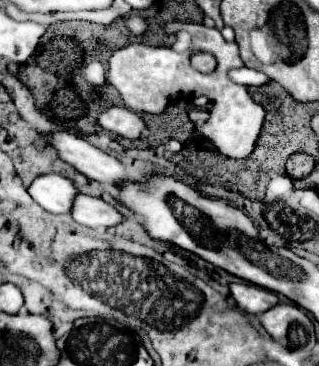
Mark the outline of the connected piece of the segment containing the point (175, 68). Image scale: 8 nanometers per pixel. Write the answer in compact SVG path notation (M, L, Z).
M172 22L166 26L174 26L174 30L182 26L180 30L190 32L194 50L202 50L202 52L210 52L214 55L217 61L214 72L212 74L196 72L190 66L188 52L176 52L170 46L134 44L134 46L116 50L110 56L110 60L108 60L110 68L108 68L106 82L118 90L124 106L130 108L132 112L162 114L166 110L166 106L180 96L186 96L186 98L206 96L212 102L212 110L210 110L210 120L206 124L206 130L200 130L200 136L210 140L214 144L214 148L226 158L234 158L234 160L248 158L250 152L254 152L254 144L258 140L266 112L258 102L254 102L254 98L250 96L246 86L232 82L228 76L231 69L243 66L238 45L235 41L226 42L219 30L206 27L204 24Z

